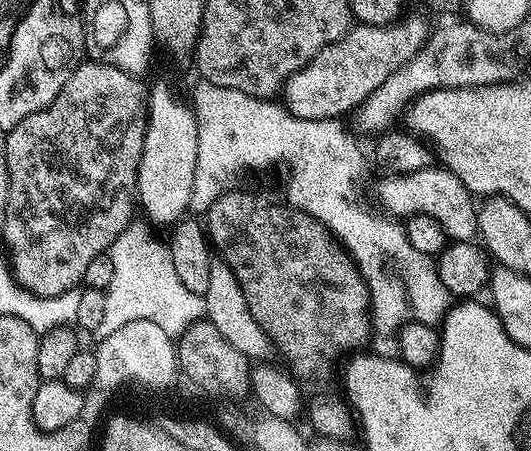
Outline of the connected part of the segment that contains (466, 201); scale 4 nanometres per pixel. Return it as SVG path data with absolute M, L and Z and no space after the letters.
M430 167L414 173L385 175L382 178L377 185L377 197L381 200L380 208L386 214L397 219L408 219L414 217L416 213L431 215L431 219L439 223L439 227L443 229L450 242L473 241L478 236L478 206L475 204L474 194L470 193L467 187L463 187L461 180L454 177L448 169Z

